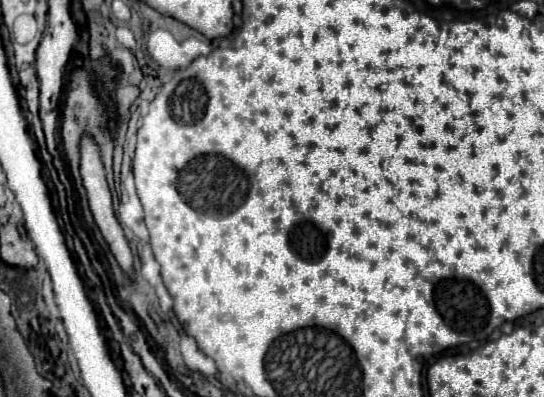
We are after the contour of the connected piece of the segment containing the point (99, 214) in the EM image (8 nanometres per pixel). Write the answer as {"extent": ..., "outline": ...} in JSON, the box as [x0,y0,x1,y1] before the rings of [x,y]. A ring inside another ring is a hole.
{"extent":[80,137,132,275],"outline":[[[84,137],[80,141],[80,151],[82,151],[82,161],[80,161],[80,175],[82,175],[82,181],[84,181],[84,187],[88,191],[88,199],[90,199],[90,209],[92,209],[92,215],[94,215],[94,221],[102,233],[102,237],[108,241],[112,253],[116,255],[120,267],[132,275],[132,251],[128,247],[128,241],[122,233],[122,227],[120,223],[116,221],[116,215],[114,215],[114,209],[112,209],[112,195],[110,195],[110,189],[108,189],[108,183],[106,183],[106,175],[104,175],[104,165],[100,161],[100,153],[98,153],[98,147],[92,139]]]}

